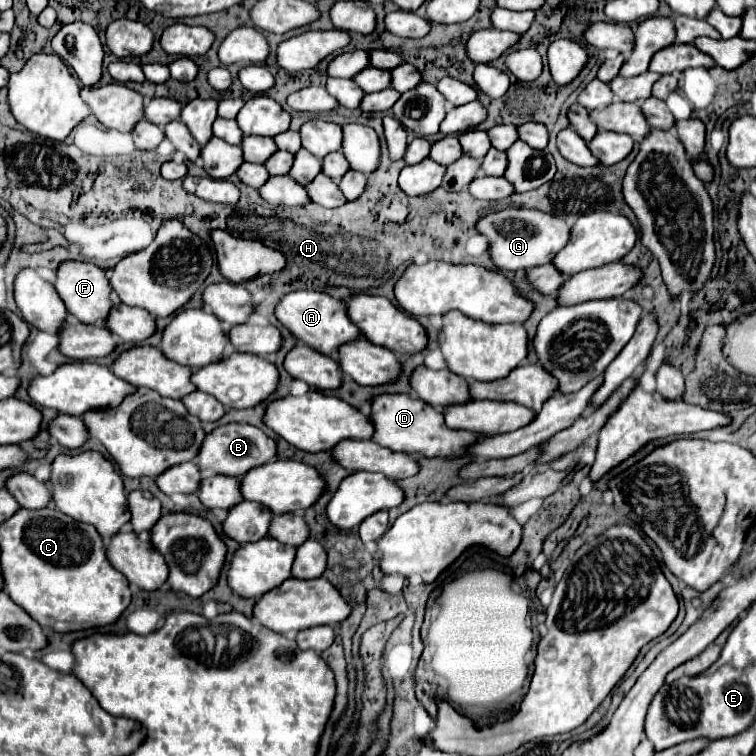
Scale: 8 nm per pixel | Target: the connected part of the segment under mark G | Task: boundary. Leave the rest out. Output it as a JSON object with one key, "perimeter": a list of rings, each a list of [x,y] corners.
{"perimeter":[[[503,209],[483,215],[475,229],[487,237],[489,241],[489,257],[491,263],[499,271],[519,271],[533,265],[551,263],[557,251],[561,251],[569,241],[569,225],[559,217],[551,217],[539,209]]]}

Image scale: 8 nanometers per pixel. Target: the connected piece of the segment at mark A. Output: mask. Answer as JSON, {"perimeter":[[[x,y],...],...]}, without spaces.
{"perimeter":[[[293,291],[279,299],[275,305],[275,317],[281,321],[297,339],[301,339],[305,345],[317,349],[325,355],[335,355],[339,345],[353,341],[359,335],[359,329],[349,321],[345,303],[337,301],[325,293],[319,291]]]}

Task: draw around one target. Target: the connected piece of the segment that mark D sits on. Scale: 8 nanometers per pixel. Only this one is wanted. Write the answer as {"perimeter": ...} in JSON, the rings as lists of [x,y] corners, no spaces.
{"perimeter":[[[383,393],[375,395],[369,401],[369,419],[375,427],[373,441],[399,453],[413,453],[421,451],[425,457],[449,457],[449,455],[463,455],[465,447],[471,445],[477,435],[467,431],[449,429],[443,421],[443,413],[421,399],[415,399],[407,393]]]}

